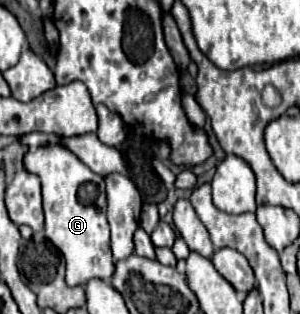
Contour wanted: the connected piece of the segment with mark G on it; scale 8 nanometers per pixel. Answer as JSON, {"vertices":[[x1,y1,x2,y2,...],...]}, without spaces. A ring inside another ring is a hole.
{"vertices":[[47,144,37,150,23,154,23,166,27,172,37,174,43,186,43,210,45,210,45,236,51,240,67,262,67,284,79,286,91,278,101,278,105,282,113,276,113,256,109,248,109,224,105,218,105,180,103,176,91,172,67,146],[81,186,93,188,93,192,81,200]]}

